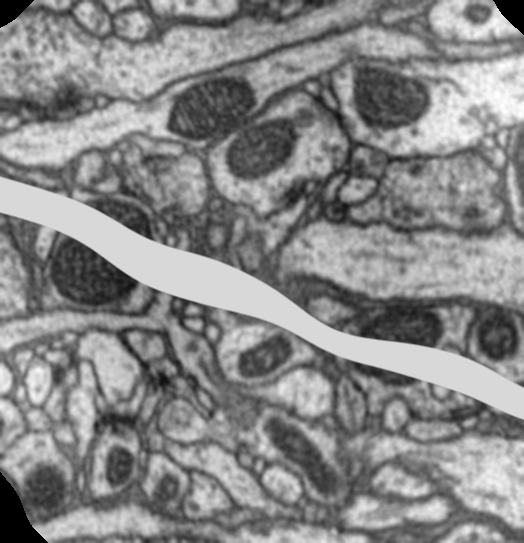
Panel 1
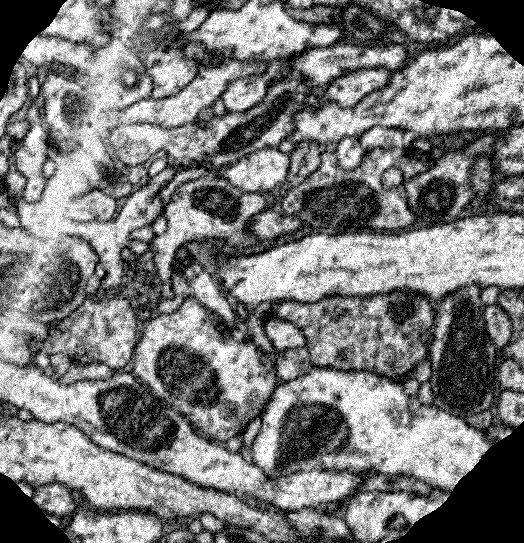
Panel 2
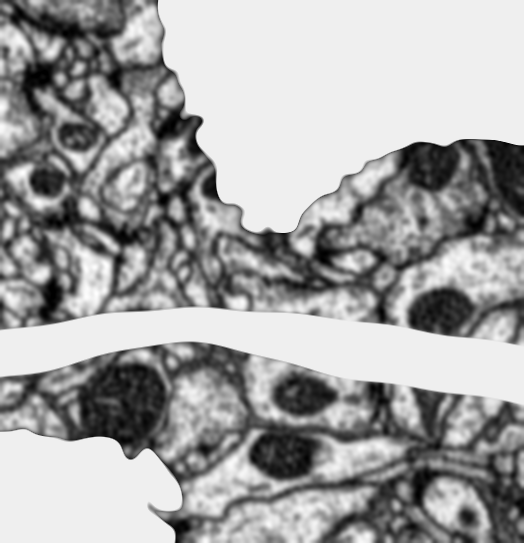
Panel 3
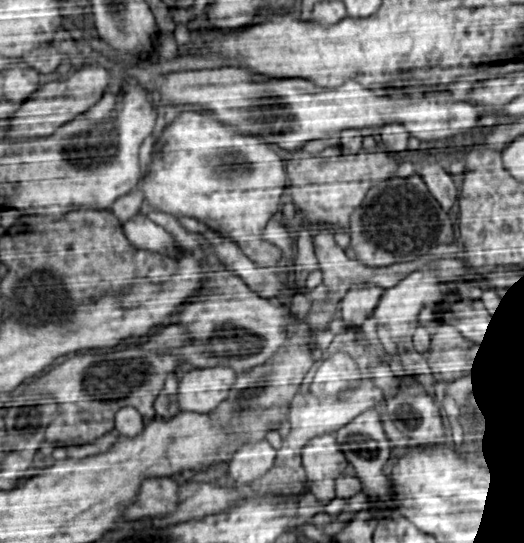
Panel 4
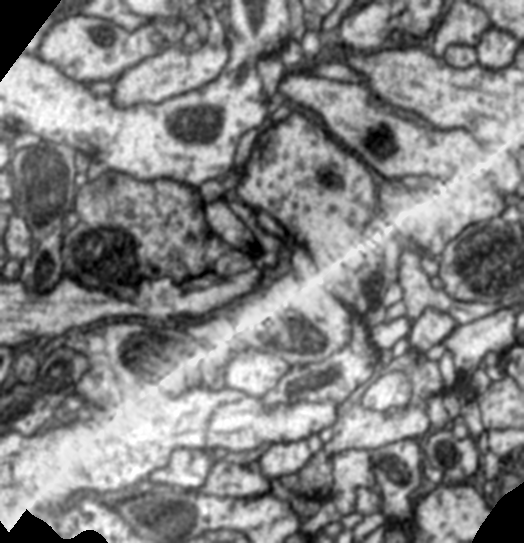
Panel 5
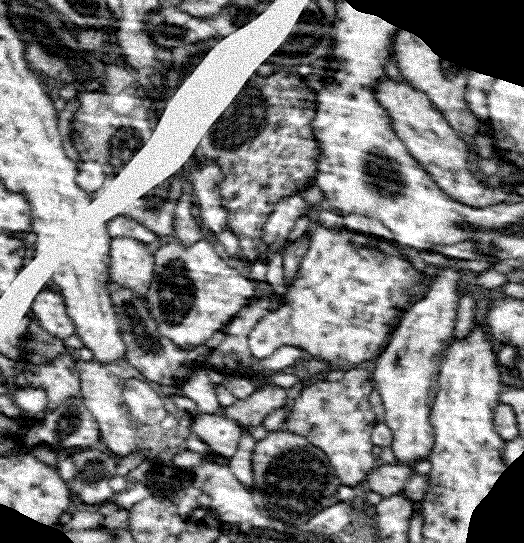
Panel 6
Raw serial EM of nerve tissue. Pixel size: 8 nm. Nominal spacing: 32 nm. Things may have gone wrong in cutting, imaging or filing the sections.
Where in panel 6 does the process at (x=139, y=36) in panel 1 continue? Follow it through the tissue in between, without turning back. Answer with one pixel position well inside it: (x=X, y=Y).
(x=505, y=420)

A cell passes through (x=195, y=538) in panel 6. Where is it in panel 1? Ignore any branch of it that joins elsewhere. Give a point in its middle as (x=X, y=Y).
(x=38, y=377)

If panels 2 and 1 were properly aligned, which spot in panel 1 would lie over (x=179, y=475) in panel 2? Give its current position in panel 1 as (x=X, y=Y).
(x=255, y=58)

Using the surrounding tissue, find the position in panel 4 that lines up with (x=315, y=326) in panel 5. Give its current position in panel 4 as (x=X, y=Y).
(x=248, y=330)

